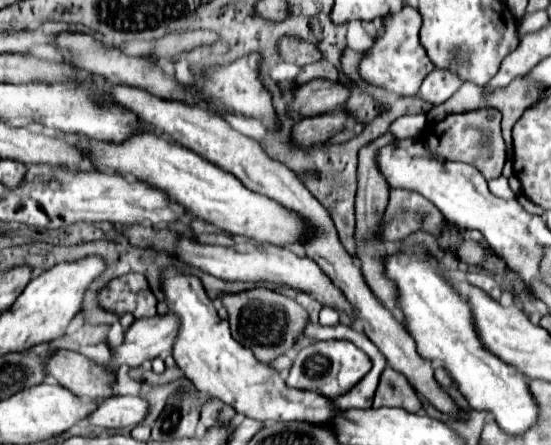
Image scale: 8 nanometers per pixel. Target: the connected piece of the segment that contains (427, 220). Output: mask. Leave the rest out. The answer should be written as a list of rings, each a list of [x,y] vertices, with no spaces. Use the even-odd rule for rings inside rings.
[[[401,188],[391,190],[389,206],[381,222],[385,240],[401,240],[417,230],[439,236],[443,224],[445,218],[441,212],[421,194],[413,194]]]

